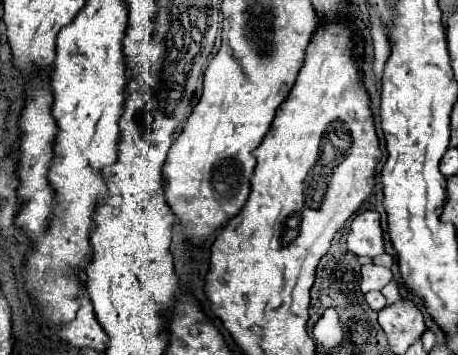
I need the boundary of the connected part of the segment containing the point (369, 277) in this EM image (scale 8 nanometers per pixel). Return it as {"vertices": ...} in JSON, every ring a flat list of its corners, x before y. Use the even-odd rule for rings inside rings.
{"vertices":[[368,264,362,266,362,282,360,282,360,290,362,294,370,292,370,290,382,290,390,280,392,280,392,272,390,268,384,266,376,266,376,264]]}

